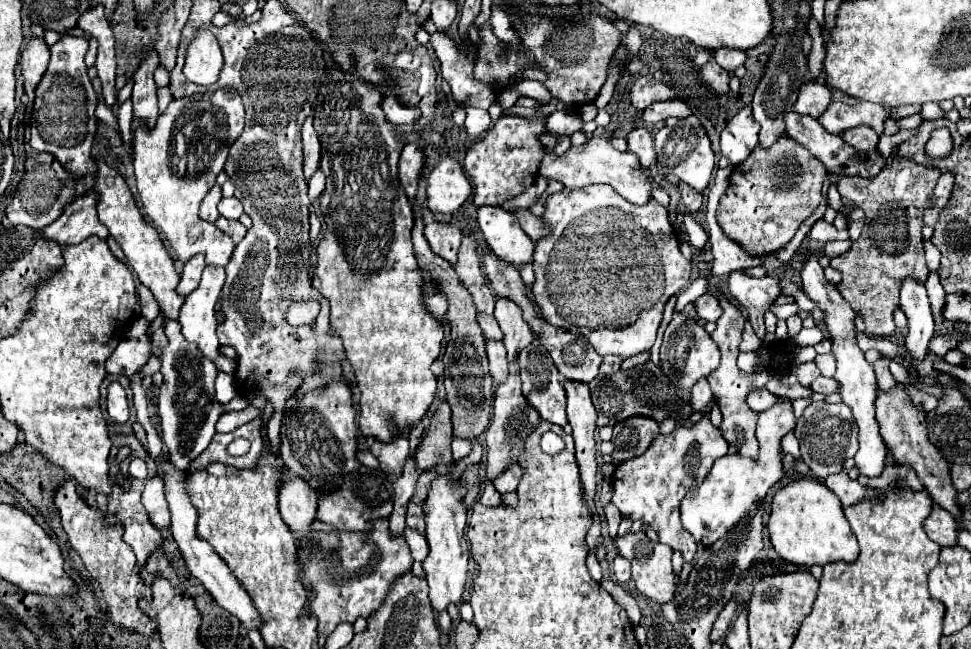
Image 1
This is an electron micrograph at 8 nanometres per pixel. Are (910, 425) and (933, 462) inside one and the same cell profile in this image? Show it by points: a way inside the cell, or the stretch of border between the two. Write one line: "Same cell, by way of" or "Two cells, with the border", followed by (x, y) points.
Same cell, by way of (929, 456)

